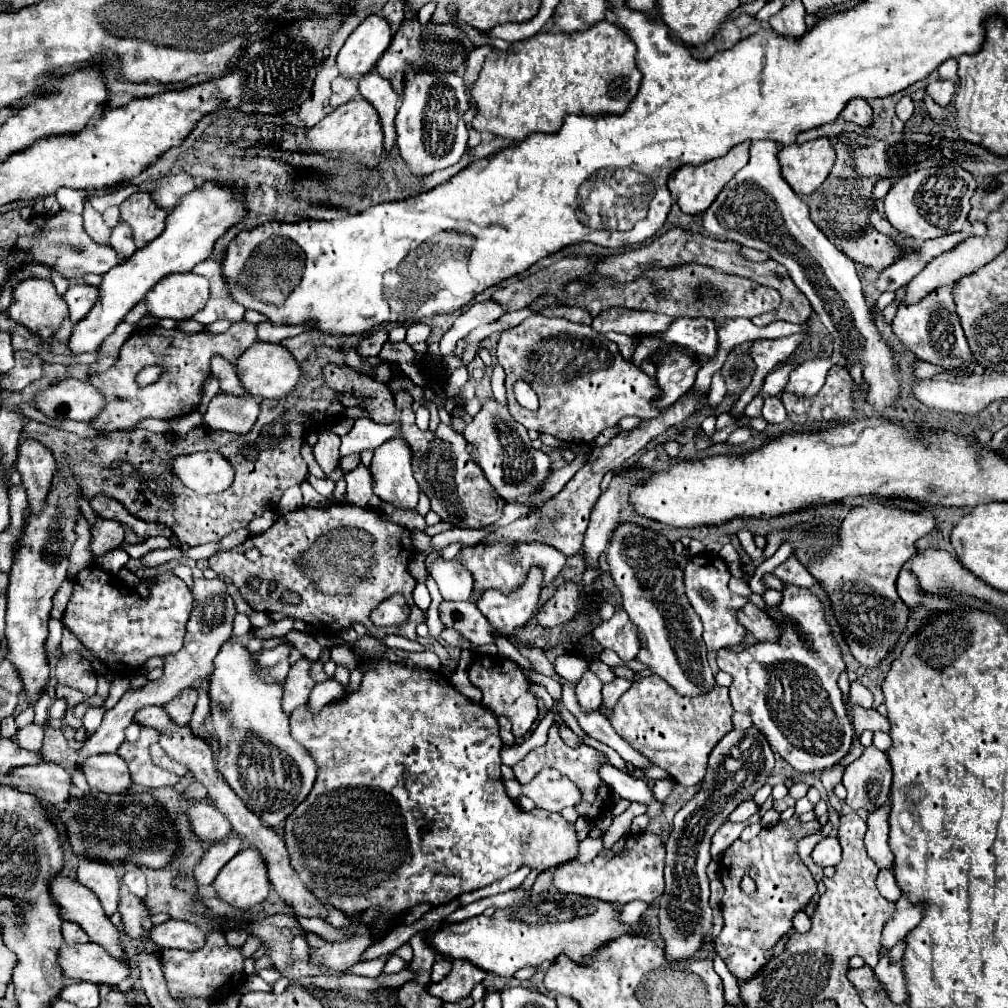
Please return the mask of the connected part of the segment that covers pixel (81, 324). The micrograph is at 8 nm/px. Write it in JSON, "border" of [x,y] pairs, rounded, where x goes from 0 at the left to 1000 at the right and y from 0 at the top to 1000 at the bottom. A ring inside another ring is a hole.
{"border":[[[204,184],[196,189],[190,189],[177,201],[173,209],[169,209],[165,217],[163,231],[149,239],[145,245],[135,247],[125,261],[111,265],[99,283],[99,293],[89,311],[73,322],[71,334],[67,338],[67,348],[71,354],[81,350],[97,348],[107,332],[113,330],[115,322],[123,316],[123,313],[143,297],[143,293],[165,273],[169,271],[187,271],[192,263],[210,253],[210,245],[214,237],[224,229],[224,225],[236,221],[242,211],[242,197],[226,188],[218,188],[214,184]]]}

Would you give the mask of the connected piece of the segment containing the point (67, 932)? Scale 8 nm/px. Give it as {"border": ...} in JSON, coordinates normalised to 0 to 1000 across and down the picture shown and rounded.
{"border":[[[62,914],[62,928],[63,928],[63,934],[67,938],[77,938],[77,936],[87,936],[87,928],[73,916],[69,914]]]}

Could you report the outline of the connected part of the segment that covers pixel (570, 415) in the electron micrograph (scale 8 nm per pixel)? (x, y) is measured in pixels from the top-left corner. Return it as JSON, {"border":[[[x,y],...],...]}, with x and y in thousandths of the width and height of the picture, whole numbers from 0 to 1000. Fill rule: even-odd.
{"border":[[[540,313],[524,314],[514,324],[508,324],[496,332],[492,354],[502,368],[504,406],[510,412],[510,416],[518,420],[522,426],[546,430],[563,441],[585,441],[597,430],[599,424],[613,422],[617,414],[629,412],[635,416],[645,416],[653,412],[653,408],[645,404],[645,398],[655,392],[653,382],[637,366],[629,364],[625,358],[619,358],[613,348],[613,342],[601,336],[597,330],[589,328],[585,322],[567,320],[560,314],[540,314]],[[514,376],[522,376],[532,388],[536,396],[534,408],[524,408],[512,398],[510,380]]]}

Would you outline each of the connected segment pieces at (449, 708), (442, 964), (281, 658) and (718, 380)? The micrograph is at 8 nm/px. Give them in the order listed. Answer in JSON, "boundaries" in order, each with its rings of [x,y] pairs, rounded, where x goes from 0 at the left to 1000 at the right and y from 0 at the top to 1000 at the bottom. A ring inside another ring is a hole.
{"boundaries":[[[[357,632],[349,640],[353,640],[359,646],[361,658],[367,660],[361,664],[357,684],[343,689],[339,695],[325,697],[317,705],[317,709],[308,709],[304,699],[300,699],[300,701],[292,703],[292,707],[288,707],[290,729],[304,741],[304,745],[308,745],[310,753],[313,755],[315,773],[313,773],[308,789],[302,793],[302,797],[298,797],[296,803],[284,813],[282,832],[284,832],[284,840],[288,844],[290,860],[296,864],[296,868],[300,870],[304,880],[315,892],[327,894],[333,902],[341,904],[347,910],[351,910],[371,898],[379,904],[379,908],[383,906],[387,910],[389,906],[401,906],[405,902],[409,902],[413,896],[421,896],[421,894],[429,896],[429,898],[444,896],[444,894],[456,890],[458,886],[482,880],[482,878],[502,870],[504,866],[510,866],[518,858],[524,858],[527,863],[534,862],[538,865],[546,860],[562,856],[562,854],[567,854],[571,850],[573,832],[571,832],[571,824],[569,824],[567,816],[560,814],[554,806],[530,803],[530,805],[522,807],[522,805],[514,803],[510,799],[510,795],[502,789],[502,783],[498,777],[498,767],[496,767],[498,735],[494,729],[492,709],[486,703],[482,703],[476,697],[466,695],[456,686],[452,686],[446,678],[438,678],[438,676],[446,676],[446,674],[437,666],[415,664],[415,662],[407,662],[407,660],[379,652],[377,648],[383,648],[383,640],[377,638],[377,634]]],[[[435,951],[429,959],[429,975],[438,973],[446,965],[446,959],[448,959],[448,955],[444,955],[444,951]]],[[[278,638],[272,644],[264,644],[264,646],[256,648],[256,658],[258,658],[258,662],[264,664],[262,670],[264,670],[266,676],[282,678],[282,674],[286,670],[286,664],[288,664],[286,652],[288,652],[290,644],[292,642],[288,638]]],[[[712,370],[712,372],[706,376],[704,388],[702,388],[702,400],[704,400],[706,404],[712,404],[712,402],[716,400],[718,392],[720,392],[720,382],[718,382],[718,376],[714,374],[714,370]]]]}

